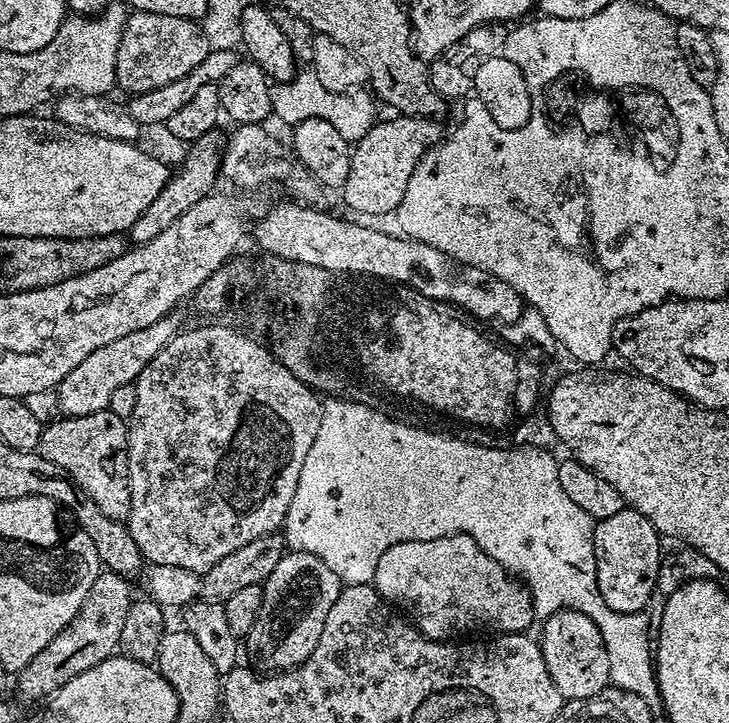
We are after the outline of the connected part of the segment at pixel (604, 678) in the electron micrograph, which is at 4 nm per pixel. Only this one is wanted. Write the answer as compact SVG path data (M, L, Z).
M565 608L543 621L544 633L538 636L538 645L546 660L546 670L554 678L554 686L565 700L581 700L598 694L610 684L610 658L606 654L606 642L586 614Z

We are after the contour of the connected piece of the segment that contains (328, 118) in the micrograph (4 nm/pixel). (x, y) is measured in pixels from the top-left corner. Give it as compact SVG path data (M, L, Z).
M311 70L297 71L292 79L277 83L272 94L275 119L280 119L287 126L295 126L310 118L322 118L349 142L361 140L377 123L376 108L378 104L371 91L353 90L347 93L326 90L326 86L318 82L316 73Z

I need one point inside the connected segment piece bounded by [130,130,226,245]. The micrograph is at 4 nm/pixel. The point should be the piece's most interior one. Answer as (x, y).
(201, 167)

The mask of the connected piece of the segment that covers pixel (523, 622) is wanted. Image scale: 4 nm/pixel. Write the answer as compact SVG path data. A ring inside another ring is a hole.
M443 536L442 538L434 538L433 540L423 540L422 542L398 542L394 546L390 546L386 550L386 554L382 554L382 558L378 558L378 566L374 570L374 578L372 584L379 590L381 595L389 604L395 606L397 609L405 610L409 608L410 611L416 612L414 623L420 632L430 640L445 640L451 636L456 630L456 624L460 628L472 628L475 624L481 624L482 627L488 628L495 626L495 631L506 632L522 632L527 633L528 627L534 621L534 609L532 606L532 593L524 587L523 583L517 577L508 575L504 568L498 562L494 562L494 558L490 558L490 554L486 554L474 542L474 538L469 536Z

